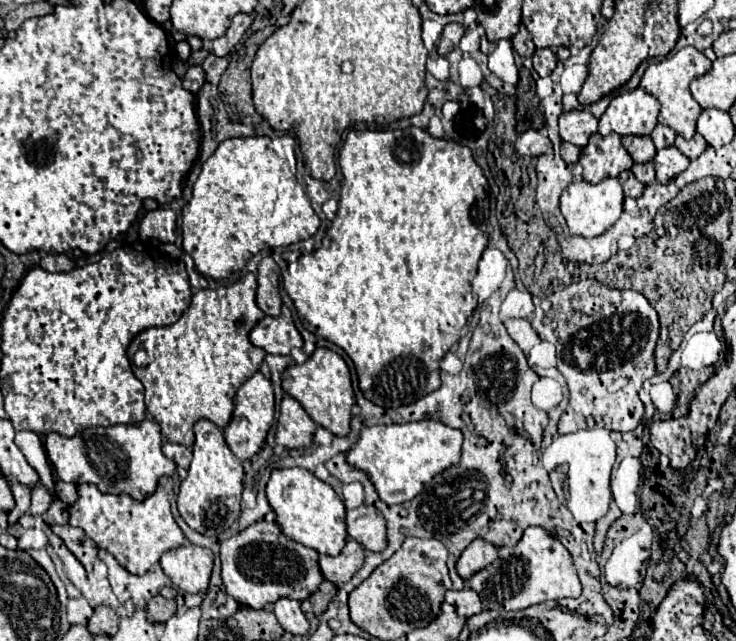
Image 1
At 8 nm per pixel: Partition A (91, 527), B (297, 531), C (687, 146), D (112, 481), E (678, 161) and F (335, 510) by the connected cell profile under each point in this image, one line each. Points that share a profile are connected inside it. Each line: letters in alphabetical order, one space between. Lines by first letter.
A
B F
C
D
E

